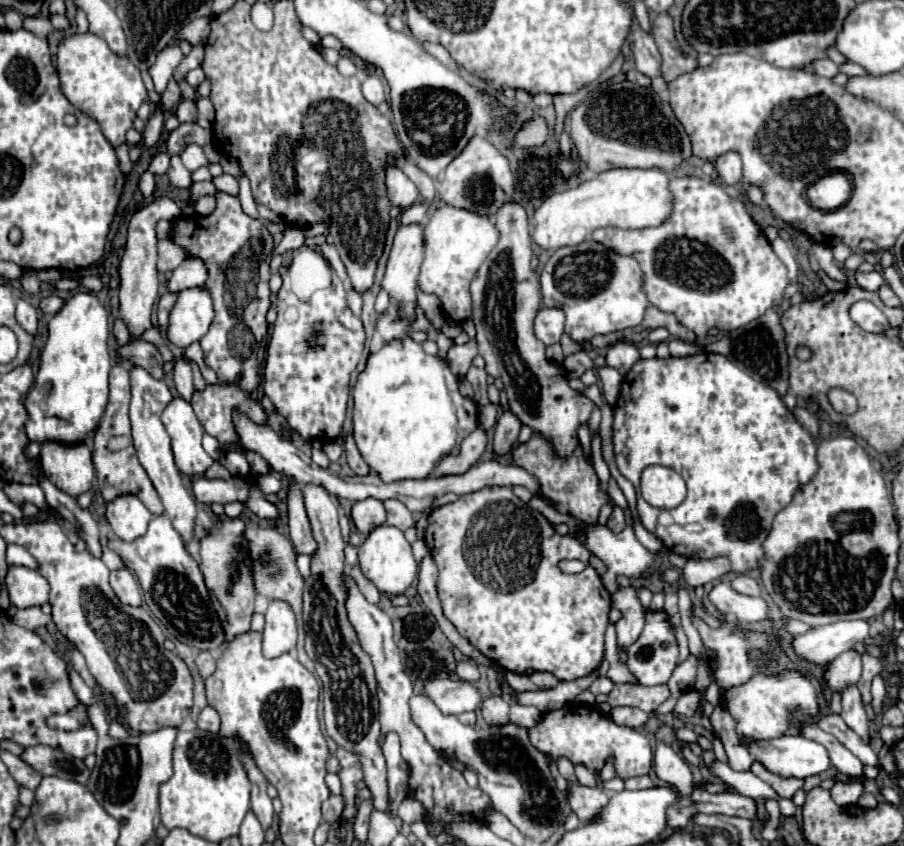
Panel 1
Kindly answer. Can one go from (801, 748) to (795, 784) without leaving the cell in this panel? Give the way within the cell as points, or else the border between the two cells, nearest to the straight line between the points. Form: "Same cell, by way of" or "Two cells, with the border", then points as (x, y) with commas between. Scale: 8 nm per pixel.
Two cells, with the border (753, 762), (760, 763), (760, 765), (763, 765), (774, 775), (804, 780)

